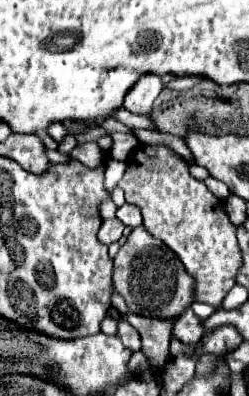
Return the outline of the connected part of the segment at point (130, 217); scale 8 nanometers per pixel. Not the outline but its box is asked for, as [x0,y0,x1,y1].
[117,204,141,228]

